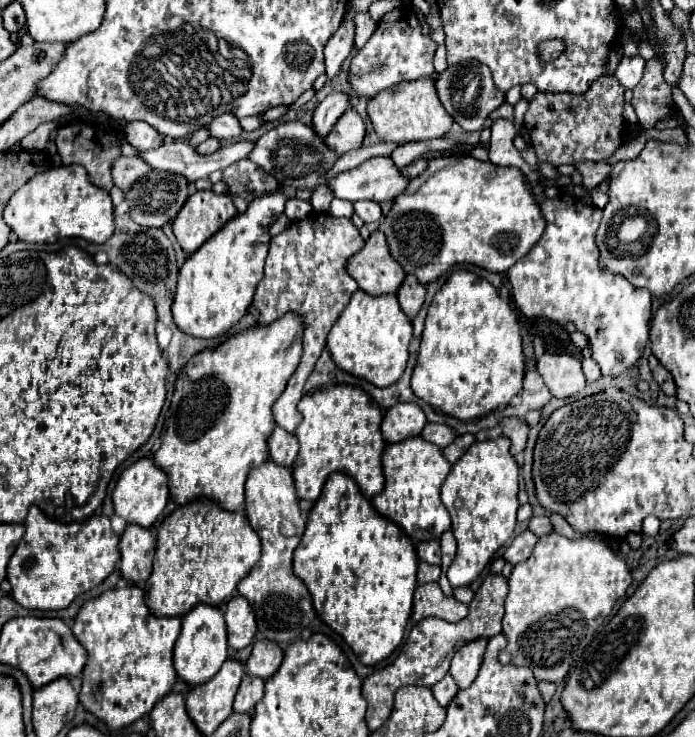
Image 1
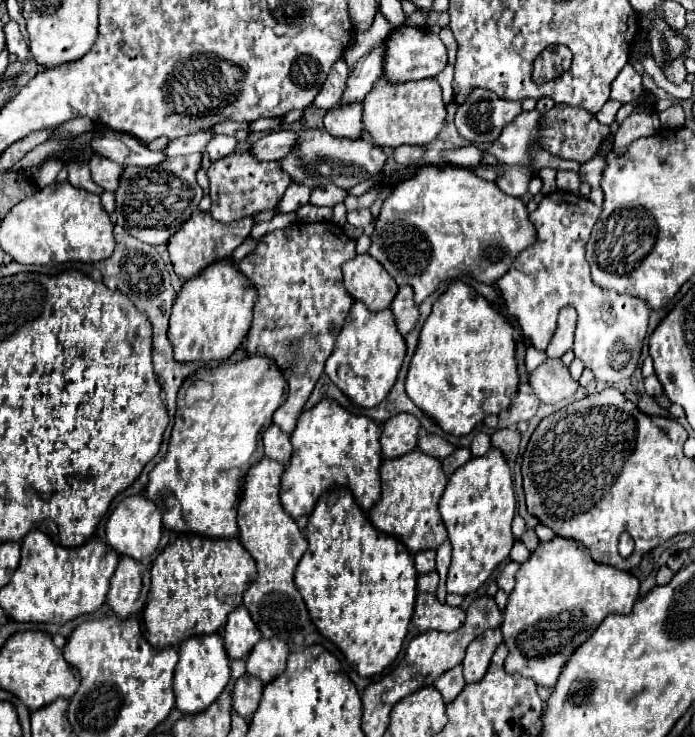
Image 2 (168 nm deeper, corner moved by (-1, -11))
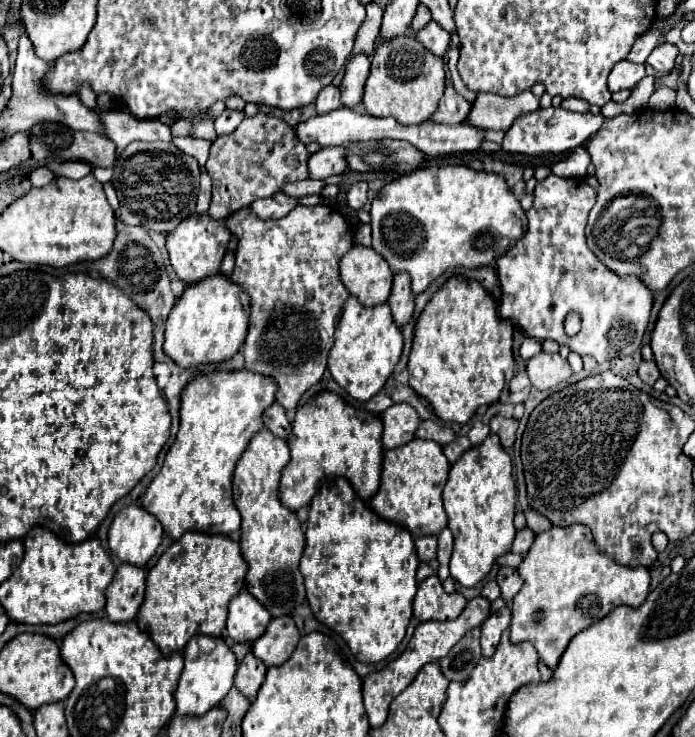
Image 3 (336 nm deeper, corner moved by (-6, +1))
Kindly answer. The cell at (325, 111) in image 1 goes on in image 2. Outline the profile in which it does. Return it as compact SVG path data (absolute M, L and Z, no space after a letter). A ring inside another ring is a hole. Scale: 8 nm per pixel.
M385 44L371 50L355 64L355 68L347 80L347 88L341 96L341 104L363 102L363 98L371 92L373 84L379 78L381 68L383 68L383 52L385 52Z

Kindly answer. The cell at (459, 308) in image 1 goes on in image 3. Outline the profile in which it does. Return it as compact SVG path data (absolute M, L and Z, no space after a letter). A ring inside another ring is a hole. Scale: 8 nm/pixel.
M452 276L430 298L430 302L426 304L416 322L408 370L410 370L408 382L410 388L432 404L434 414L440 420L466 424L474 416L478 406L494 404L500 398L500 392L516 372L516 364L512 358L512 324L498 316L494 300L488 296L488 292L482 288L480 282Z

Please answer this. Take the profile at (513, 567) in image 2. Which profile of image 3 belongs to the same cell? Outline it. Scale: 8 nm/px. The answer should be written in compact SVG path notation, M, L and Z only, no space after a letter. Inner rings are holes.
M504 566L504 568L498 570L496 582L498 582L500 592L502 592L500 598L502 598L504 602L508 602L508 604L510 604L510 600L516 596L516 592L522 588L522 578L518 576L516 568L508 568L508 566Z

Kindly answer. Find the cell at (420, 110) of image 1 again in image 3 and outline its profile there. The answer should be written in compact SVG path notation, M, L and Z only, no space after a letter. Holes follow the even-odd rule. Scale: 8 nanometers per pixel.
M396 36L388 42L378 44L376 52L370 56L370 62L372 68L362 96L368 114L378 118L394 116L402 124L420 124L428 120L432 112L436 112L438 102L444 94L444 60L432 56L432 52L428 52L416 40L416 36Z

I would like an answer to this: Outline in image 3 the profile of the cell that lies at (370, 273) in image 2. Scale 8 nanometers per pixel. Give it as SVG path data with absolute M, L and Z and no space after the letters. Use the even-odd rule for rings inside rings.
M354 244L340 260L340 280L364 306L378 306L390 296L392 270L372 248Z

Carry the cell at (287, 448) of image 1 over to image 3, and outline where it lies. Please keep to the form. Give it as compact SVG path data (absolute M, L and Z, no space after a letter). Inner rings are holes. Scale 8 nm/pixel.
M278 402L270 404L270 406L264 410L264 426L266 426L272 434L276 434L276 436L280 436L280 438L288 438L288 434L290 434L290 422L288 422L288 418L286 418L284 408L282 408Z

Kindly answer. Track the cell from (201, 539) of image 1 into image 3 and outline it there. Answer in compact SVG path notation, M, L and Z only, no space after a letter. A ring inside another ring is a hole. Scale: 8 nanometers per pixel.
M186 532L178 542L174 542L158 560L158 564L148 572L146 578L146 598L138 610L136 624L140 630L148 632L152 642L160 648L164 656L174 652L182 652L184 644L192 636L208 634L208 636L222 636L226 626L228 602L242 590L244 576L248 572L248 564L242 558L240 544L234 542L230 536L220 534L200 534L200 532Z

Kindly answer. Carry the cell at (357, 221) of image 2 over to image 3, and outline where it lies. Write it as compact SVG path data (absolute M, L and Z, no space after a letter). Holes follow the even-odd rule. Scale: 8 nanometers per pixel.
M356 182L348 190L348 206L360 210L366 204L366 182Z

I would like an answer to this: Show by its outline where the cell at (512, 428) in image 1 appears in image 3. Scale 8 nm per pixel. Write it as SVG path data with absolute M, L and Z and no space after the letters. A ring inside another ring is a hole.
M494 416L490 420L490 430L500 436L500 444L504 448L510 448L514 444L514 440L516 440L516 428L518 428L518 422L514 418Z

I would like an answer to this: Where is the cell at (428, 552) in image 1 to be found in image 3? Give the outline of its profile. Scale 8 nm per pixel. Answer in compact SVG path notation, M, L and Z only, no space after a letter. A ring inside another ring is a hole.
M424 536L424 538L416 538L416 554L420 560L432 560L436 558L436 536Z

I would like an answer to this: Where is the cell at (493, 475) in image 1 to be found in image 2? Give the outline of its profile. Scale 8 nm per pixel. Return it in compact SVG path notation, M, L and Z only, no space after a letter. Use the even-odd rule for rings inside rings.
M491 448L487 456L471 458L467 464L463 464L463 468L459 468L459 472L453 472L439 500L439 512L447 526L449 540L453 544L453 560L449 566L449 576L447 576L447 592L461 594L461 596L471 594L491 576L491 572L499 566L499 562L509 556L513 540L515 540L511 532L511 520L515 516L515 492L513 492L511 470L503 454L497 448Z

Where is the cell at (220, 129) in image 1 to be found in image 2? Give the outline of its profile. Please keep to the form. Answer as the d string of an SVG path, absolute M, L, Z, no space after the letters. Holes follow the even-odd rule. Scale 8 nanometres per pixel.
M203 130L203 132L191 134L191 136L171 140L165 154L167 156L185 156L185 154L193 154L193 152L205 152L205 148L213 136L215 136L215 132Z

